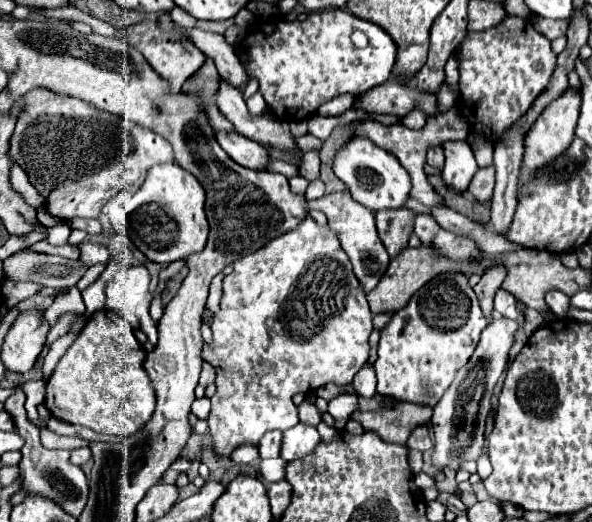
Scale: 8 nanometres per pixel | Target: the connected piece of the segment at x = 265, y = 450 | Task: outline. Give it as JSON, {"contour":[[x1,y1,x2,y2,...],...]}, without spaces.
{"contour":[[267,432,257,444,261,458,277,458,281,450,281,432]]}

